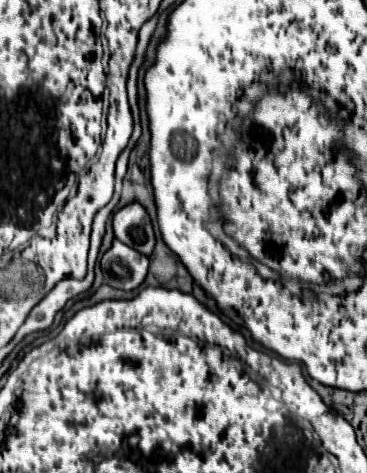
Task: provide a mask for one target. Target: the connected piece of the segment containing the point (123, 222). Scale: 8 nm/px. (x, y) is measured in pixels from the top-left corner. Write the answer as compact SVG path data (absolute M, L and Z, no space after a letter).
M128 203L126 207L118 209L114 213L112 223L114 223L116 239L134 247L140 253L146 255L152 253L156 245L156 237L154 237L152 221L140 203Z

